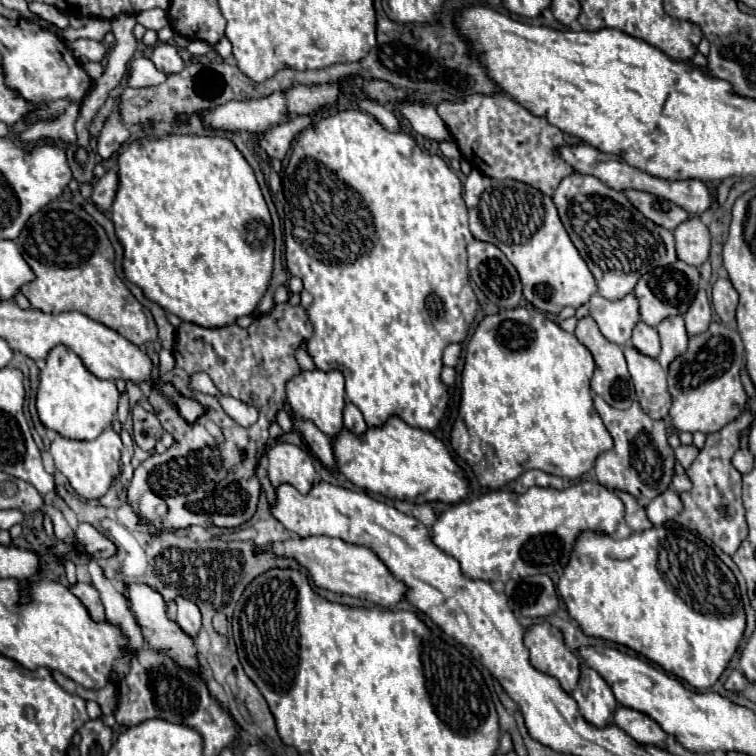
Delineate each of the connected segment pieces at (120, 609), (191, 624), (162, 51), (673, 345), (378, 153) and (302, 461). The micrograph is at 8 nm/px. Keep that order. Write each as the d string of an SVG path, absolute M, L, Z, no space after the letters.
M89 560L87 570L89 570L93 586L101 594L107 620L113 622L113 624L119 624L121 630L125 632L125 636L129 638L127 648L133 648L133 650L145 650L145 648L149 648L147 642L143 640L141 630L139 630L139 626L137 626L137 622L135 622L129 606L127 606L125 596L123 596L123 592L125 592L123 582L121 580L109 580L109 578L105 578L103 568L99 566L97 560Z
M177 596L175 604L177 604L177 622L179 622L179 626L189 636L197 636L197 632L201 628L201 612L199 612L197 604L193 604L191 600L185 600L183 596Z
M157 42L153 46L153 56L151 60L155 62L155 66L165 72L165 74L175 74L175 72L181 72L183 70L183 60L179 56L179 50L177 46L169 44L169 42Z
M669 316L661 320L661 324L657 326L657 332L661 336L661 354L657 360L667 370L669 362L681 356L687 348L687 332L685 332L683 316Z
M339 110L327 118L319 118L313 126L305 128L291 148L289 166L283 176L285 192L285 262L291 276L299 276L305 284L305 290L313 296L313 304L307 310L309 322L313 324L313 336L307 340L309 356L317 368L341 368L345 372L345 390L347 398L363 412L369 426L381 426L389 416L399 416L409 426L423 430L433 430L445 414L449 396L447 388L441 384L441 354L443 348L461 342L467 336L467 330L477 312L477 296L469 284L467 270L467 252L465 246L473 238L467 226L467 206L461 198L461 180L457 174L439 158L429 152L421 152L415 140L403 132L385 130L371 114L363 110Z
M275 442L267 448L267 472L273 486L287 482L293 484L301 494L307 494L315 482L313 458L309 452L301 450L295 444Z

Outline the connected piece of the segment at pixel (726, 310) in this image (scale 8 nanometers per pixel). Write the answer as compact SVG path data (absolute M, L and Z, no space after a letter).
M727 276L717 278L717 282L713 284L713 308L719 314L723 324L729 324L731 320L735 320L735 308L737 308L737 290L733 288L731 280Z

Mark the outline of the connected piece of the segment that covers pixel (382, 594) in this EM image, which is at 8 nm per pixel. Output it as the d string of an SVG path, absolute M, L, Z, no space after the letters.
M295 536L285 542L271 542L265 546L259 546L259 550L265 550L265 548L273 550L279 556L297 558L309 570L315 586L327 588L331 592L341 592L341 594L349 594L355 598L363 598L383 608L393 608L409 592L409 586L401 584L401 580L397 580L389 572L389 568L381 562L381 558L373 550L365 546L357 546L357 544L347 544L339 538L327 538L327 536L297 538Z

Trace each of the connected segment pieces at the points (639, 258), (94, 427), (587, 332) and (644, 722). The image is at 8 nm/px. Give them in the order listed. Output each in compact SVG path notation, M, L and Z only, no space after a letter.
M573 172L563 178L553 194L553 202L571 242L593 272L603 298L623 298L635 288L641 274L649 272L649 268L673 264L673 260L677 260L673 234L647 220L623 192L609 188L595 176Z
M55 346L47 356L47 366L39 374L37 414L45 428L73 440L95 440L117 416L119 390L111 380L99 380L67 346Z
M585 316L577 322L577 328L575 328L575 336L579 338L581 344L585 344L589 348L589 352L593 354L595 358L595 366L599 370L595 370L593 378L591 378L591 390L595 394L599 394L609 406L613 408L629 408L631 402L635 400L635 392L633 392L633 382L631 382L631 376L627 372L627 364L625 364L625 358L623 358L623 352L621 352L621 346L609 342L605 336L601 336L599 328L597 328L597 322L591 318L591 316Z
M619 704L613 714L613 722L639 744L659 746L667 740L667 734L661 732L659 724L653 724L653 720L649 720L643 712L633 712L633 708L621 708Z

